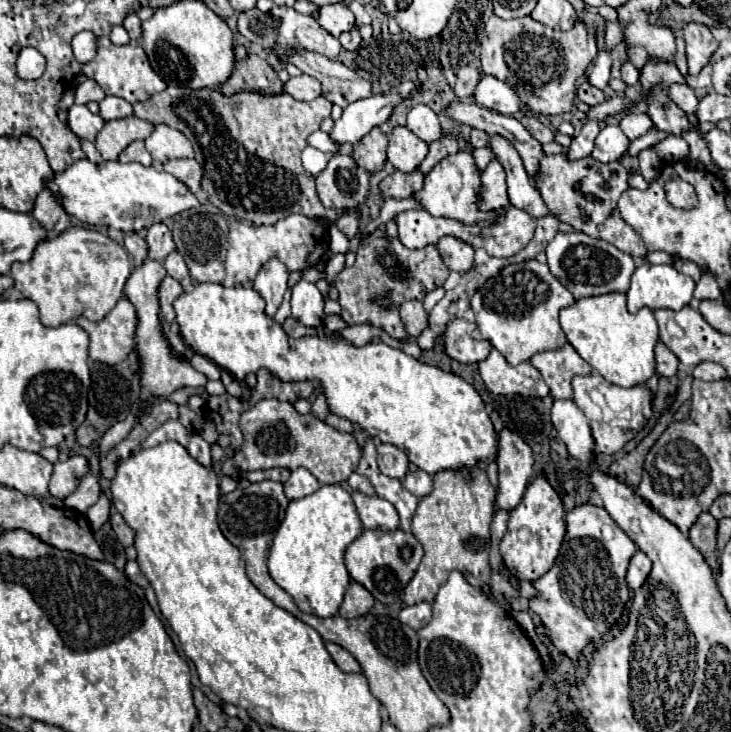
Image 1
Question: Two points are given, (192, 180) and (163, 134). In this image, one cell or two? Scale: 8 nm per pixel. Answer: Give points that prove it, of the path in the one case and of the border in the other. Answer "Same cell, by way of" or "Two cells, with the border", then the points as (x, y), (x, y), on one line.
Two cells, with the border (160, 167), (161, 165), (164, 165), (168, 160), (186, 158), (195, 159)

